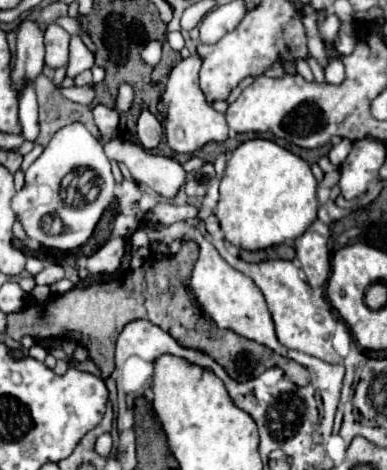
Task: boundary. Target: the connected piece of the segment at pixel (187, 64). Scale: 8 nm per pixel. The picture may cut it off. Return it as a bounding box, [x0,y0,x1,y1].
[162,56,228,152]

